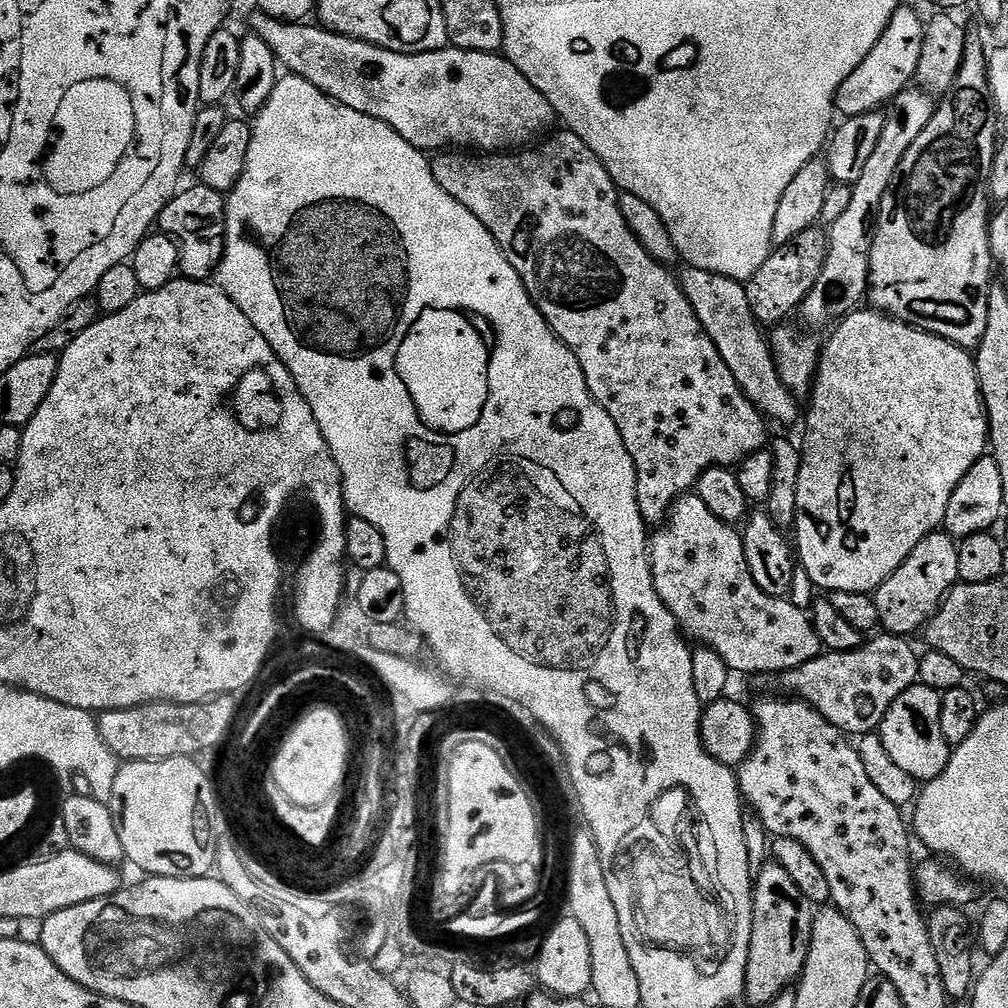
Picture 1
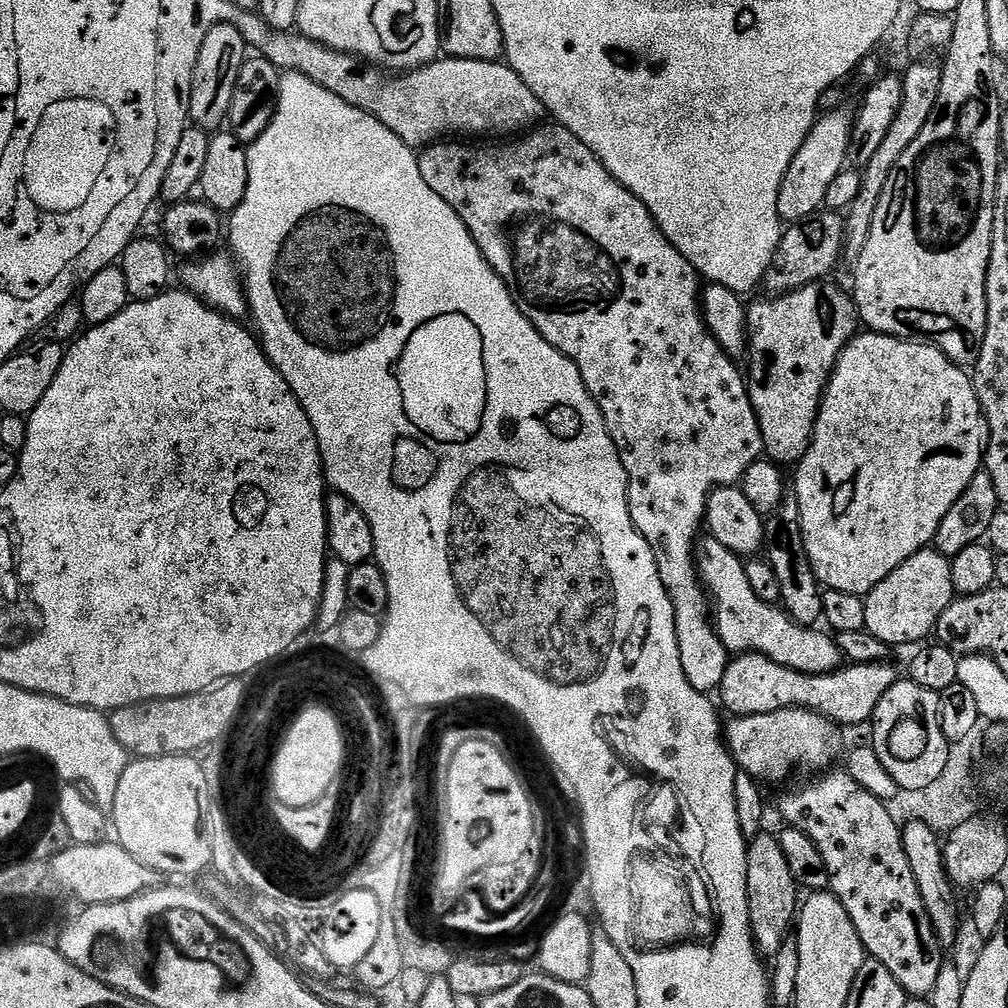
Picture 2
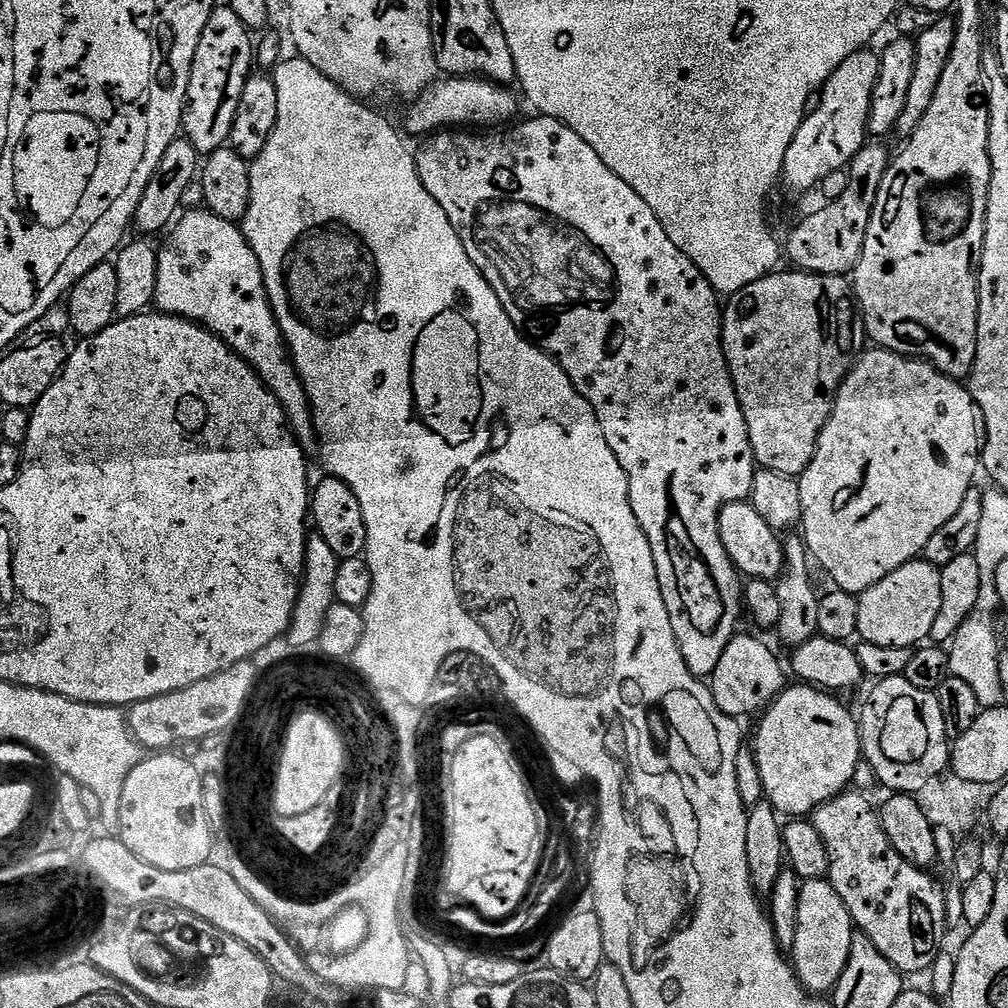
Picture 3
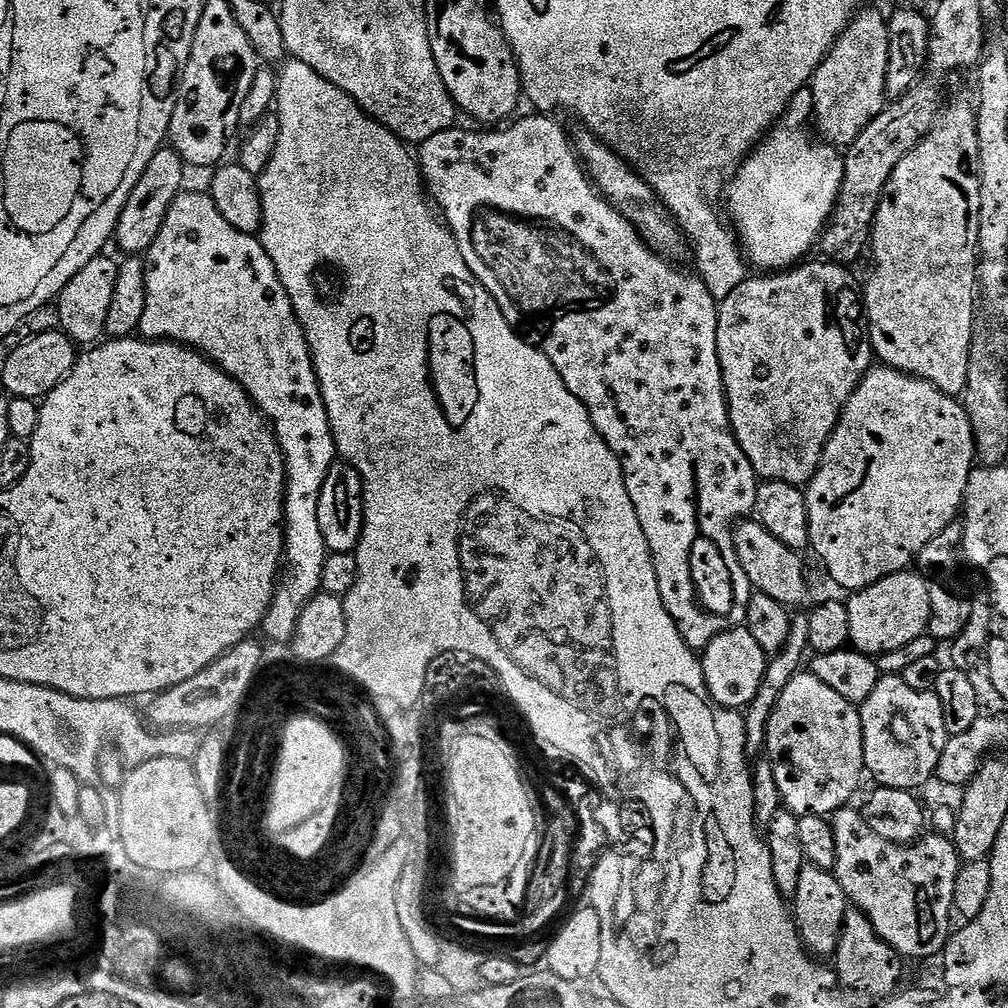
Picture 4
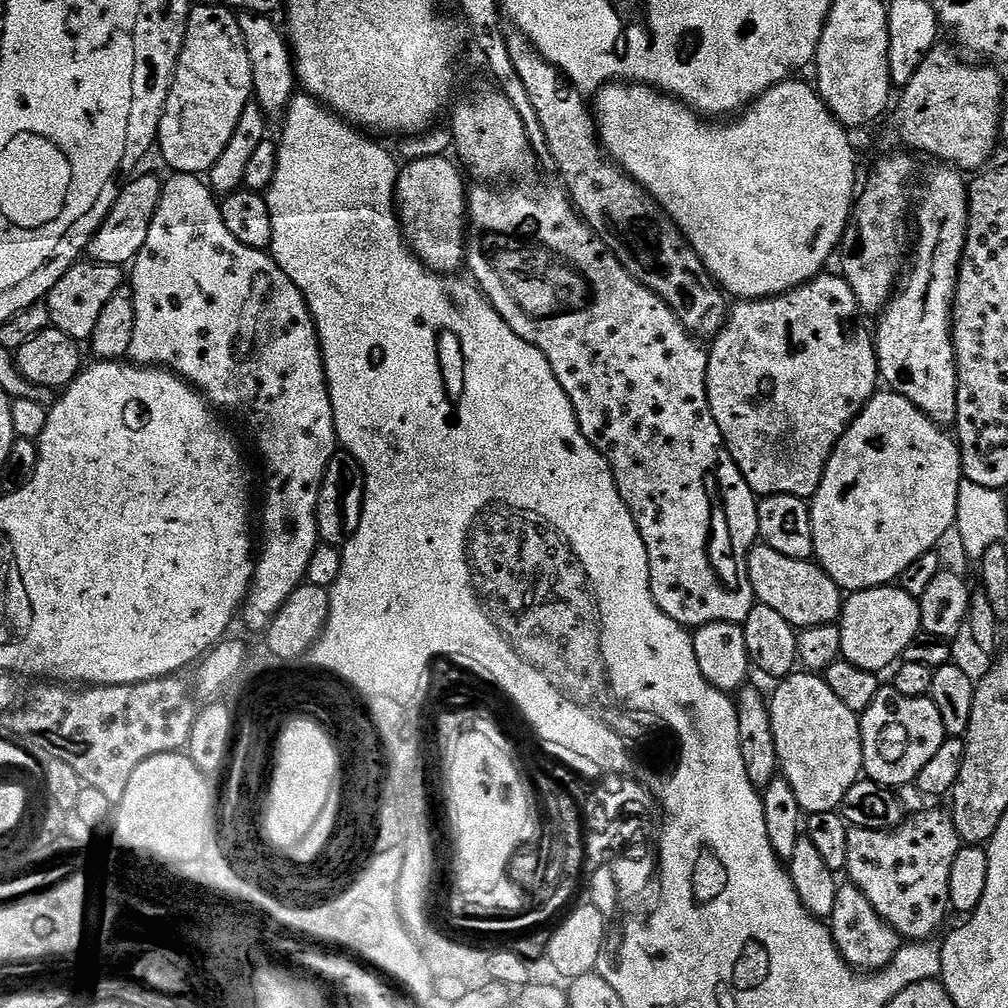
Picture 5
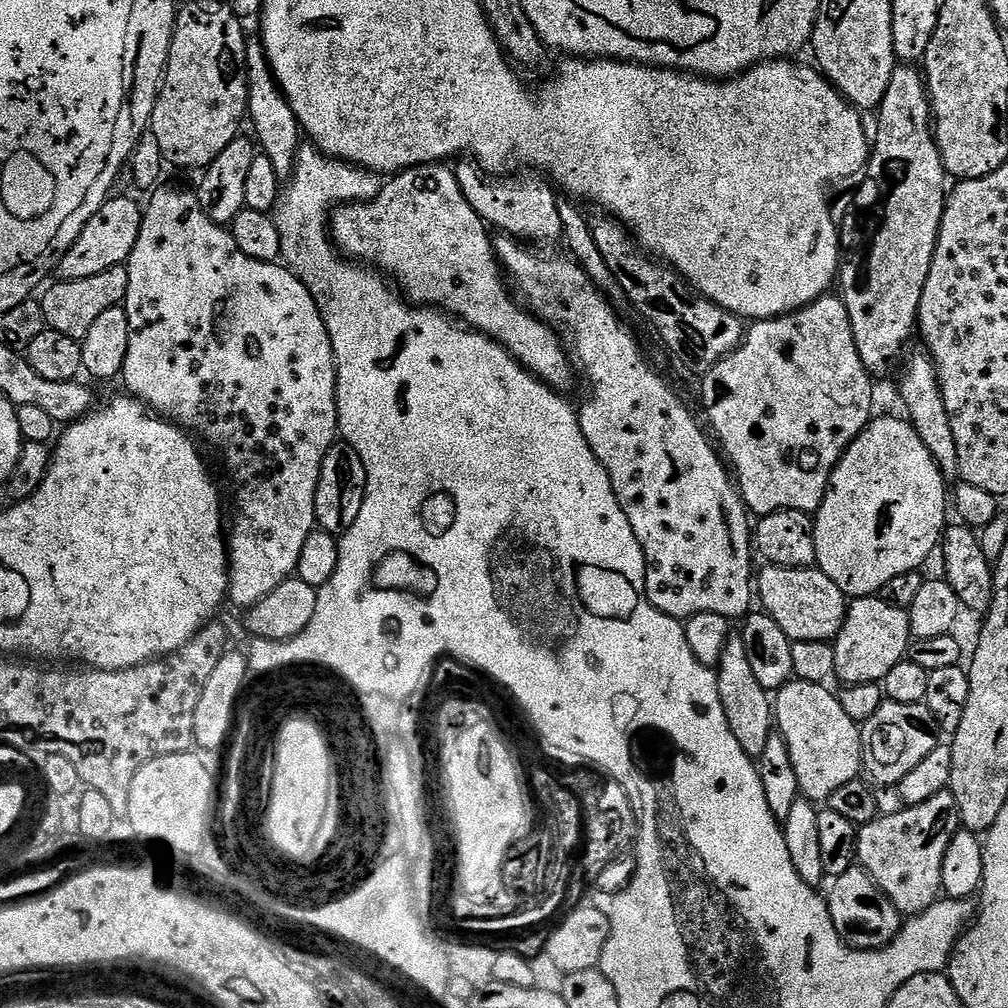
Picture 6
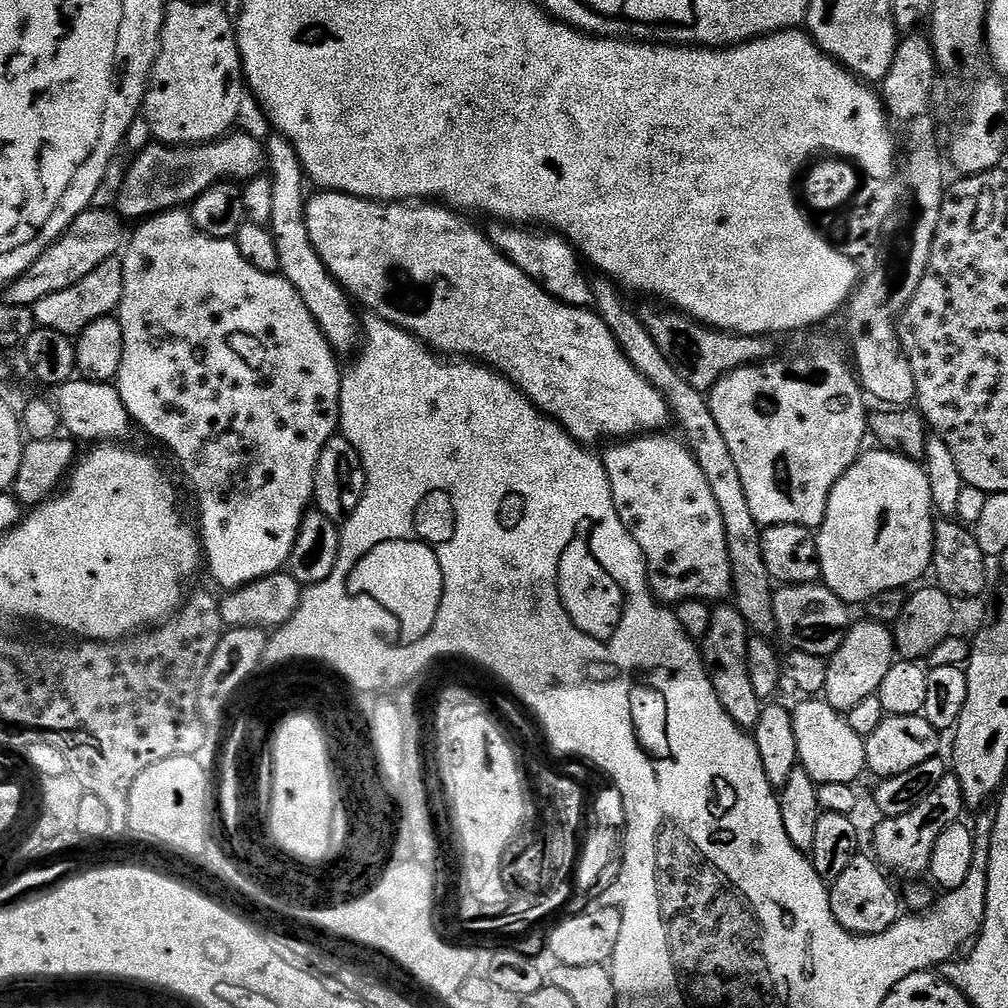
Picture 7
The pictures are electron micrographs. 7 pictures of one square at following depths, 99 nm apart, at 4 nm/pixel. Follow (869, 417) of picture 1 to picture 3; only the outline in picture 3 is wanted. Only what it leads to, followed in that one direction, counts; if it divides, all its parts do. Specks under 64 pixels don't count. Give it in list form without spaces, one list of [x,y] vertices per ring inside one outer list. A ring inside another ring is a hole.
[[[873,347],[872,352],[865,351],[848,371],[848,377],[841,384],[836,401],[832,407],[830,418],[820,429],[816,440],[816,453],[811,453],[806,467],[799,473],[798,479],[802,490],[802,537],[807,545],[811,559],[824,567],[824,572],[833,580],[835,587],[841,592],[859,594],[870,586],[882,582],[886,574],[894,574],[898,566],[906,566],[906,562],[917,559],[923,553],[926,542],[938,534],[938,530],[949,522],[961,509],[962,500],[974,486],[972,480],[978,476],[982,464],[982,421],[980,408],[974,402],[972,393],[961,381],[942,374],[934,365],[926,360],[918,360],[910,356],[899,356],[897,352],[888,352],[885,348]]]

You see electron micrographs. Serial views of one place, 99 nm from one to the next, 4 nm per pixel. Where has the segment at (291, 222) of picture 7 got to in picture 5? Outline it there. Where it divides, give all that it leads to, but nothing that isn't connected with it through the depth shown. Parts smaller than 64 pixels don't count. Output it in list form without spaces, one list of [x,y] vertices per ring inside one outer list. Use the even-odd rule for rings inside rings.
[[[240,12],[238,16],[242,30],[242,42],[246,42],[246,54],[250,54],[252,71],[252,94],[255,103],[260,105],[269,118],[283,117],[288,111],[292,97],[297,95],[298,81],[296,66],[285,33],[275,24],[271,15]]]

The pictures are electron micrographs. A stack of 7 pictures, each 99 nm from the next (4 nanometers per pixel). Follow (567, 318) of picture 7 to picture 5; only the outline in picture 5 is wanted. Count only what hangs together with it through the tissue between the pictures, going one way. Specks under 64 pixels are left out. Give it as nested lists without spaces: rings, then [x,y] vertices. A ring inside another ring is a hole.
[[[442,155],[407,161],[396,184],[396,210],[416,257],[432,272],[456,274],[466,264],[468,192],[464,188],[465,173],[448,159]]]

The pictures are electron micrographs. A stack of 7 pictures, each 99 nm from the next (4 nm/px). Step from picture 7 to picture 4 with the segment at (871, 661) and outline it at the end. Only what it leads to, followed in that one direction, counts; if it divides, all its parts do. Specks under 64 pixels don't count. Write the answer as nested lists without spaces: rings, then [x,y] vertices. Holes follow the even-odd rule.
[[[905,570],[895,572],[870,586],[851,593],[846,600],[850,614],[850,644],[856,651],[873,658],[879,658],[890,650],[899,650],[906,642],[914,642],[914,638],[925,635],[930,622],[930,584],[919,571]]]

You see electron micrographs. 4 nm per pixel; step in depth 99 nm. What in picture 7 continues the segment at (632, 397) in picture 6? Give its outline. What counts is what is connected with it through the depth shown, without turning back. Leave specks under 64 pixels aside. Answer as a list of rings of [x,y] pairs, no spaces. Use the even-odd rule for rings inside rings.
[[[636,434],[609,443],[605,447],[609,448],[602,452],[602,459],[618,518],[622,518],[622,526],[626,526],[634,542],[638,542],[638,550],[642,550],[644,555],[652,595],[665,606],[675,606],[683,600],[723,601],[733,591],[730,554],[727,553],[722,511],[714,500],[706,475],[683,439],[648,435],[652,434]]]

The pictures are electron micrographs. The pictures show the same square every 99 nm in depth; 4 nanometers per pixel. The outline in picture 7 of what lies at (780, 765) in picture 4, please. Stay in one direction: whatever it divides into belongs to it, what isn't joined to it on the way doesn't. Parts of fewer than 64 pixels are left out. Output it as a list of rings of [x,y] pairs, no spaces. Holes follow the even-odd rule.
[[[804,698],[797,708],[791,709],[794,722],[796,749],[800,755],[799,767],[810,774],[817,786],[830,782],[855,785],[860,775],[865,775],[868,759],[864,749],[865,737],[850,730],[847,715],[835,712],[823,698]]]

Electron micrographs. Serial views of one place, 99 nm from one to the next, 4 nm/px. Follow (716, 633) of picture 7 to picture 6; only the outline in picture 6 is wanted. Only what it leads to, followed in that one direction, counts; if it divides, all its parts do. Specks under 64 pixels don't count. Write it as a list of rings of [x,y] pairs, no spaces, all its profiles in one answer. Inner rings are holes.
[[[729,635],[715,674],[718,698],[722,698],[722,710],[726,710],[730,734],[734,734],[738,746],[742,746],[748,756],[760,757],[762,750],[766,750],[766,742],[770,742],[774,734],[774,700],[769,689],[764,688],[762,682],[758,682],[757,676],[754,675],[750,661],[746,659],[746,650],[740,635]]]

